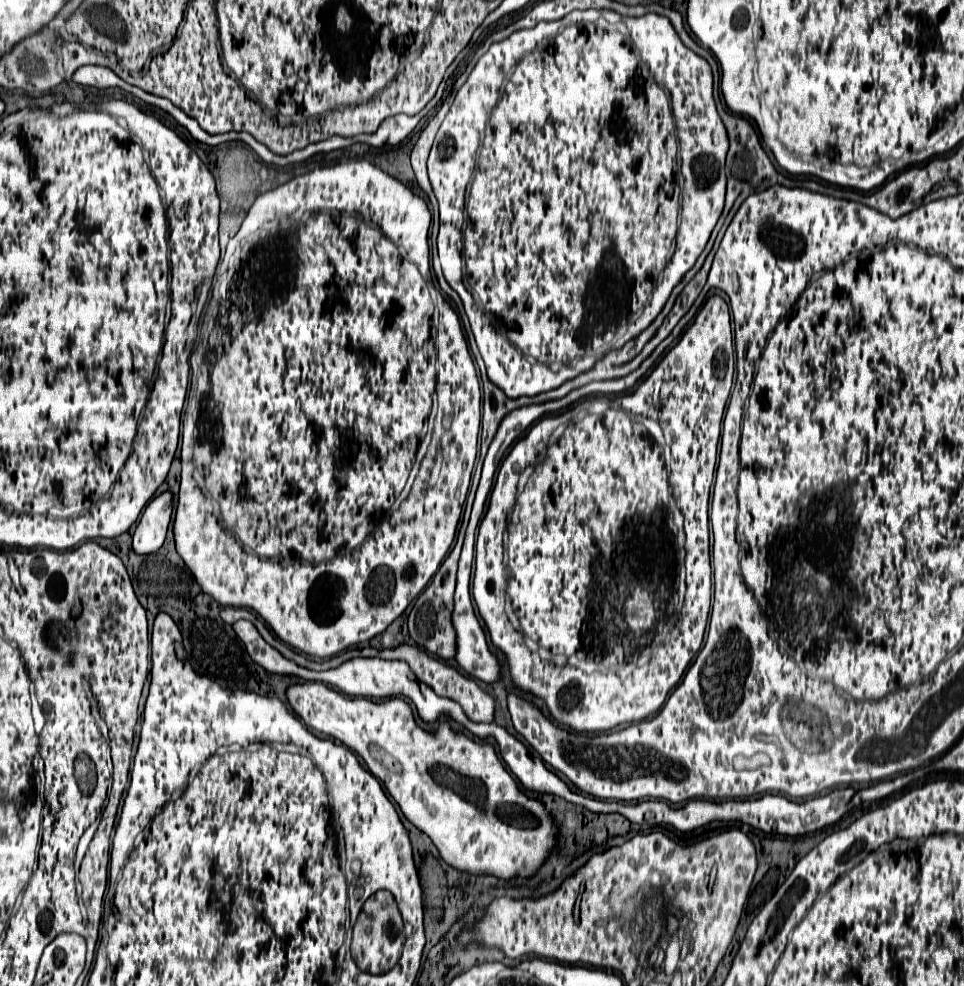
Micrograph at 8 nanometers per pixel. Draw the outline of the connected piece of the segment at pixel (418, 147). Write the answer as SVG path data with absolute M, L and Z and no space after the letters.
M439 112L435 118L431 118L431 122L427 124L427 128L421 132L417 144L413 146L413 152L411 152L411 166L413 166L413 172L415 172L415 178L419 182L419 186L423 188L423 192L429 196L431 204L437 206L437 200L435 200L435 194L433 194L433 188L431 188L431 182L427 178L427 156L429 156L429 150L431 150L431 144L433 144L433 138L439 130L443 122L443 114Z

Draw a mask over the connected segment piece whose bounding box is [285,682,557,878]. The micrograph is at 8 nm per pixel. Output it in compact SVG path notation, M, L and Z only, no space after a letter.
M321 682L293 684L285 690L285 694L293 712L309 728L337 738L365 760L369 772L385 784L387 792L399 804L407 820L433 840L441 858L449 866L475 874L495 874L499 878L513 878L515 874L531 876L551 852L557 836L553 818L545 812L541 802L527 798L517 788L515 778L501 764L493 744L481 744L463 734L457 734L451 730L449 722L441 722L435 734L425 732L417 724L411 706L403 698L389 698L377 704L367 698L351 698L339 694Z

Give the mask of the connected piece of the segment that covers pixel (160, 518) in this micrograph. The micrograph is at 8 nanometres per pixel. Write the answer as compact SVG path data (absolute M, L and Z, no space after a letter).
M163 492L147 504L135 528L135 534L133 534L135 554L147 556L147 554L157 552L163 546L165 534L169 528L169 520L171 520L171 512L173 512L171 498L173 498L171 492Z

